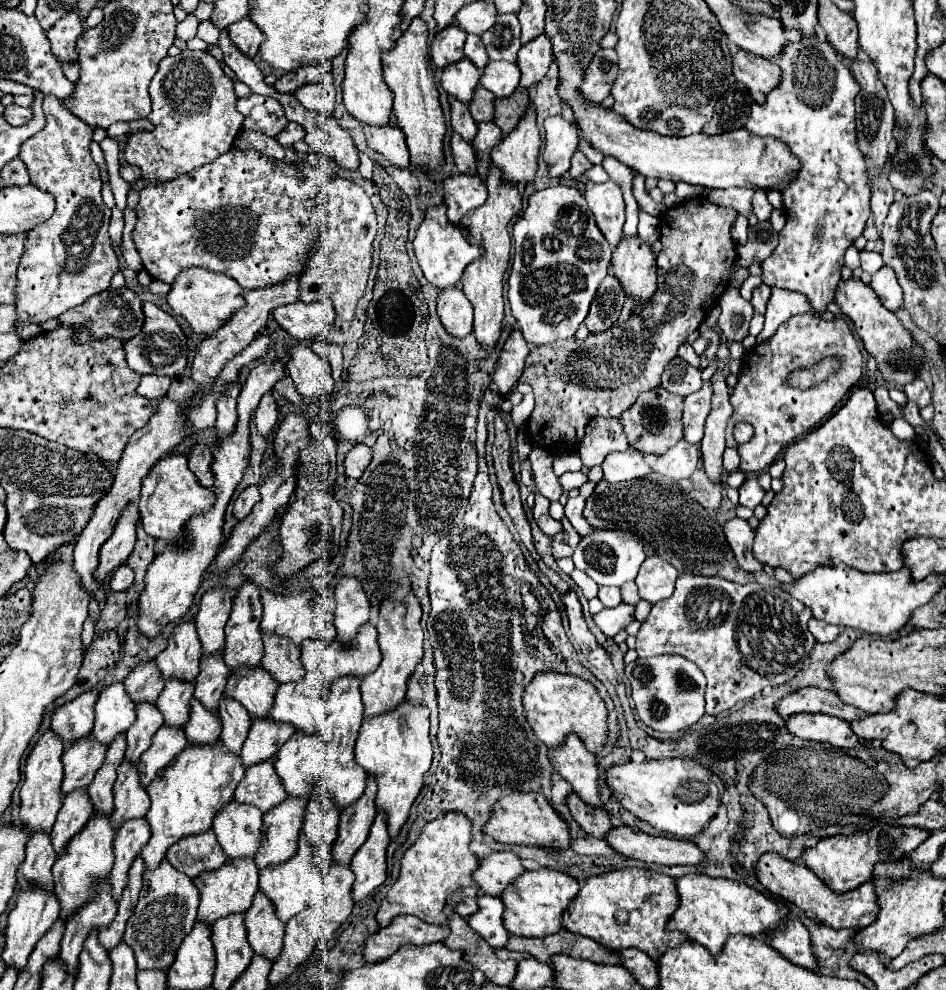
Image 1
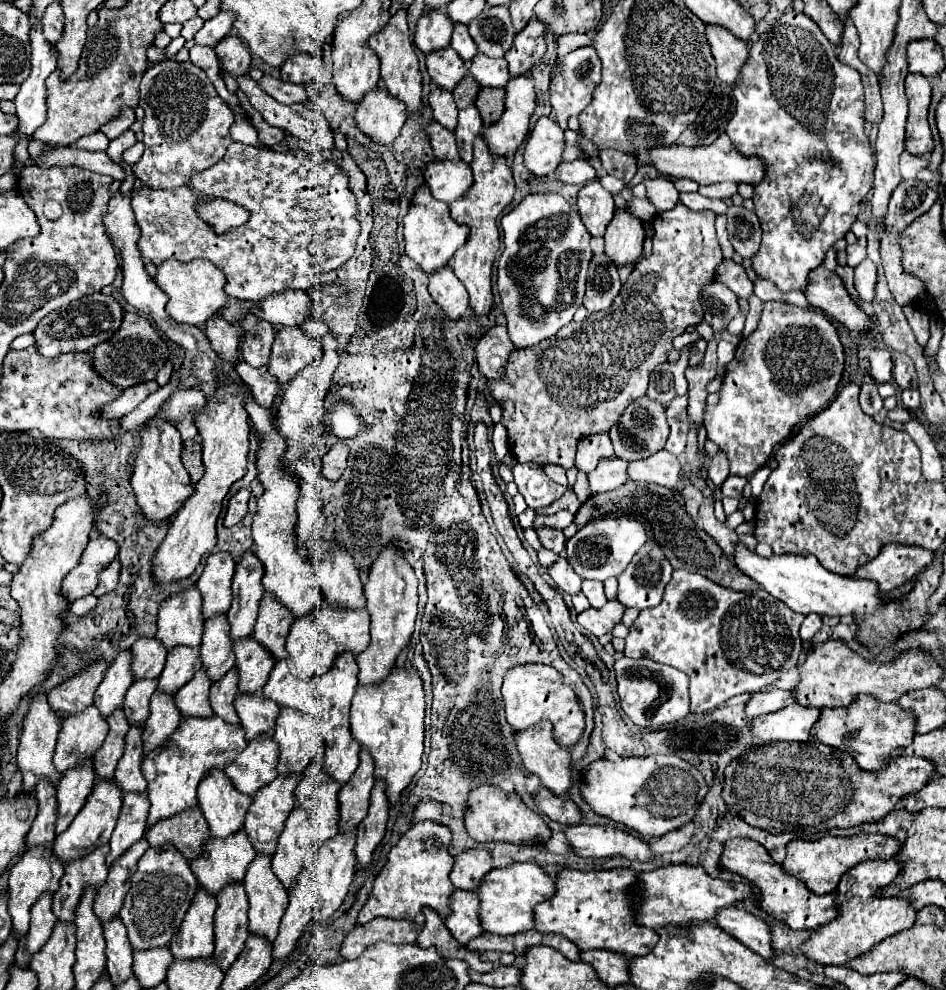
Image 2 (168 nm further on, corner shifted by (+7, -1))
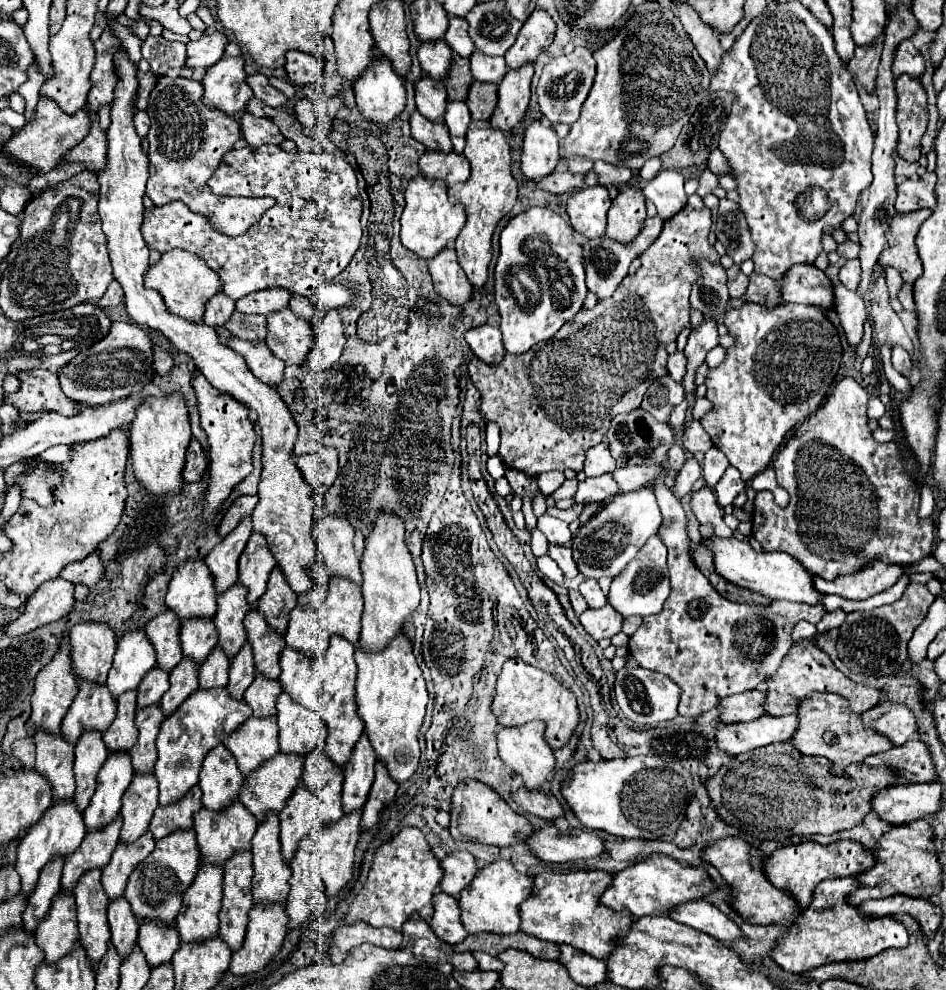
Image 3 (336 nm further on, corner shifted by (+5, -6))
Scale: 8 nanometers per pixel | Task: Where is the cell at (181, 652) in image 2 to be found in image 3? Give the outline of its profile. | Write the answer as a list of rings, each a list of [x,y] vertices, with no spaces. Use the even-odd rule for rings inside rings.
[[[188,620],[180,630],[182,656],[190,658],[198,666],[214,650],[216,642],[218,642],[218,636],[212,620],[192,620],[192,622]]]

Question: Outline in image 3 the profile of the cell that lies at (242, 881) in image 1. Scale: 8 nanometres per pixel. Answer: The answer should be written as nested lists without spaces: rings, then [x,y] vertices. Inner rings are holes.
[[[240,802],[232,804],[230,808],[226,808],[226,812],[210,812],[206,808],[202,808],[196,816],[194,816],[194,830],[196,830],[196,842],[200,848],[200,862],[202,864],[212,864],[212,866],[224,866],[234,854],[250,850],[250,840],[256,832],[256,818],[242,808]]]

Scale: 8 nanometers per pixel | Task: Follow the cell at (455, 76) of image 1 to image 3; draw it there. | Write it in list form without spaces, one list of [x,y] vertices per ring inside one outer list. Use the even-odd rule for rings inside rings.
[[[436,40],[436,42],[424,42],[420,46],[418,60],[420,60],[422,70],[428,76],[436,80],[444,80],[450,70],[450,62],[454,60],[454,54],[444,40]]]

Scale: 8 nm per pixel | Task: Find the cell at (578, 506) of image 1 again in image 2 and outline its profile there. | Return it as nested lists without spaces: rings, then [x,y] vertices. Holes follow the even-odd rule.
[[[558,511],[558,513],[548,515],[548,517],[538,515],[538,517],[534,519],[534,529],[552,527],[552,529],[560,529],[560,531],[562,531],[562,529],[566,529],[566,527],[572,523],[572,519],[574,519],[574,515],[568,513],[568,511]]]

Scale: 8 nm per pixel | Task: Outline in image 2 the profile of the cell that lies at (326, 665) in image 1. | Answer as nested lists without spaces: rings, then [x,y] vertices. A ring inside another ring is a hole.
[[[322,601],[314,613],[298,617],[288,633],[286,651],[292,661],[292,669],[300,679],[312,679],[314,675],[326,673],[334,659],[342,651],[352,651],[354,655],[364,651],[370,641],[370,615],[366,609],[340,609]]]

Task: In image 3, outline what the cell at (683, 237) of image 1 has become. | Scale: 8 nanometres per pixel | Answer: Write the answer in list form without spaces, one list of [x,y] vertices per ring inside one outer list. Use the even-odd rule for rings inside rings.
[[[682,208],[670,220],[654,244],[642,254],[642,266],[634,276],[628,276],[616,288],[612,300],[600,300],[590,310],[580,310],[550,342],[538,342],[534,350],[514,358],[506,354],[498,366],[486,366],[478,358],[468,364],[470,380],[482,396],[480,412],[486,420],[494,420],[500,426],[500,450],[508,468],[522,470],[528,476],[538,476],[550,470],[574,470],[580,472],[584,454],[588,448],[602,442],[610,422],[620,412],[630,412],[642,404],[642,398],[656,378],[668,374],[666,370],[666,346],[676,342],[682,328],[690,324],[690,286],[698,280],[698,262],[702,258],[720,262],[720,254],[708,242],[712,226],[712,212],[708,208],[694,210]]]

